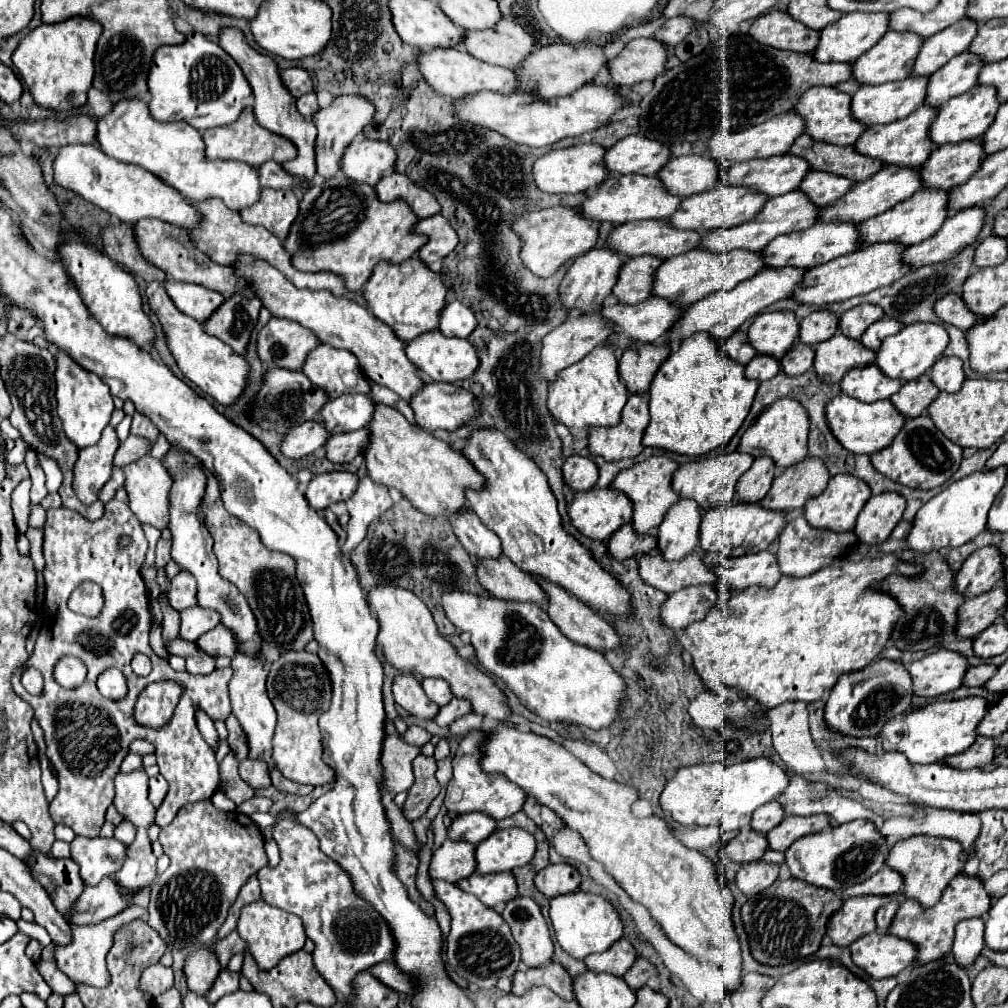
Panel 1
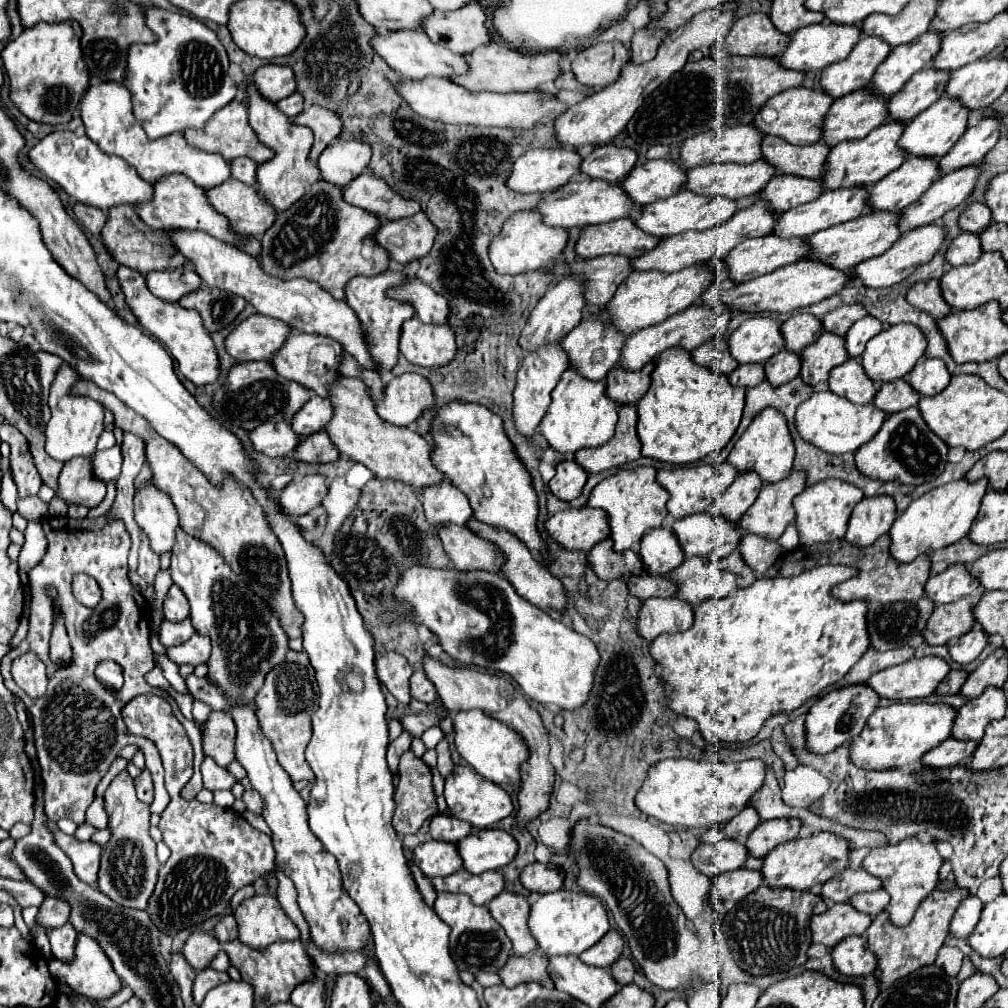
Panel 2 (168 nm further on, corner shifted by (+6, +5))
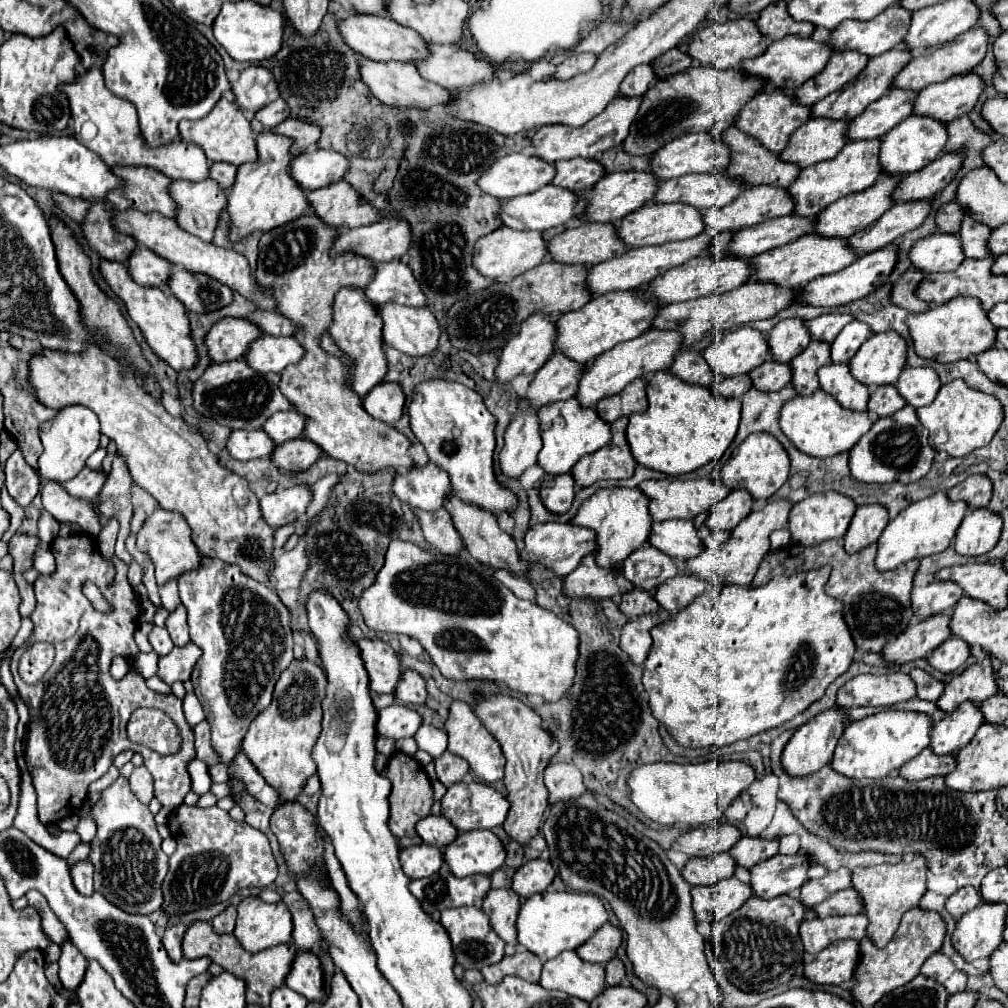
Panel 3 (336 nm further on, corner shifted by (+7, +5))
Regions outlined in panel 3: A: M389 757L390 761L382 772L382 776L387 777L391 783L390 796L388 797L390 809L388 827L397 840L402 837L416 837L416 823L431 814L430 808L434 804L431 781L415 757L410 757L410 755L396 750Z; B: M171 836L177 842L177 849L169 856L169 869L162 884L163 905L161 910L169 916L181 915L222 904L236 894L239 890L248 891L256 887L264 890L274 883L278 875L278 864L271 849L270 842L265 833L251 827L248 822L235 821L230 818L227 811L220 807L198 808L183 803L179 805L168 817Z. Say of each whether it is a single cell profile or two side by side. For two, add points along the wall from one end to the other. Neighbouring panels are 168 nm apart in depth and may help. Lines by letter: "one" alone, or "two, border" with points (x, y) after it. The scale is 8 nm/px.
A: one
B: one

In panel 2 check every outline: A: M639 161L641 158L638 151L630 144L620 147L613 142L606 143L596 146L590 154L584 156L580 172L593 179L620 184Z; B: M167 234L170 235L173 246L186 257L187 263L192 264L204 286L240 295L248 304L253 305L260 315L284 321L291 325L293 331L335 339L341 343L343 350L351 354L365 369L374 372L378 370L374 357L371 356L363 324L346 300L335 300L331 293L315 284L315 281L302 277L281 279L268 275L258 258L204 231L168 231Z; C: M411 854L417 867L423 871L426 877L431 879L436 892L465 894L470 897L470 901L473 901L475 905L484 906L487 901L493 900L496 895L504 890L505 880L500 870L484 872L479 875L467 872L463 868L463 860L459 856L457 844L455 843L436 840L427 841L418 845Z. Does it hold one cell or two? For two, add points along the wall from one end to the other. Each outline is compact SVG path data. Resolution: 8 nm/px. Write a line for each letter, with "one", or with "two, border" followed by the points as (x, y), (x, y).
A: one
B: one
C: two, border (462, 868), (450, 874), (435, 876), (431, 879)

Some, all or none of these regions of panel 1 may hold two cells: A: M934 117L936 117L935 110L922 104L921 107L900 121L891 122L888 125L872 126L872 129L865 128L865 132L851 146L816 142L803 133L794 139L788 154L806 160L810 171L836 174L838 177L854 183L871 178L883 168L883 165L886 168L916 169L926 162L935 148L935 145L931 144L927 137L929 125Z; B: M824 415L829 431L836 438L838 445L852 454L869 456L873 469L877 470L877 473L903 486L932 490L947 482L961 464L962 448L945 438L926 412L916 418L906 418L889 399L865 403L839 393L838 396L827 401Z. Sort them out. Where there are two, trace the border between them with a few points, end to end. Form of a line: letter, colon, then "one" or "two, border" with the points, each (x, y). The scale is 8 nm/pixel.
A: two, border (852, 144), (856, 152), (873, 158), (882, 165)
B: two, border (906, 418), (892, 441), (870, 457)

